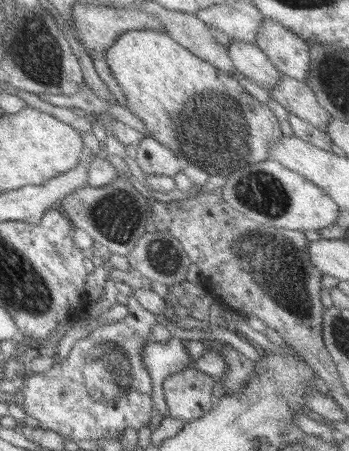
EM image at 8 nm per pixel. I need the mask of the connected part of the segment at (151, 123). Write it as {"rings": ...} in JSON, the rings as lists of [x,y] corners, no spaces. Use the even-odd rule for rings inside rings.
{"rings":[[[126,31],[110,47],[102,51],[103,58],[124,94],[121,102],[144,124],[150,137],[179,156],[183,163],[195,165],[209,175],[226,178],[247,166],[260,163],[268,157],[268,146],[273,139],[280,139],[280,123],[270,109],[238,84],[238,79],[217,70],[187,49],[180,47],[166,33],[160,31]]]}

